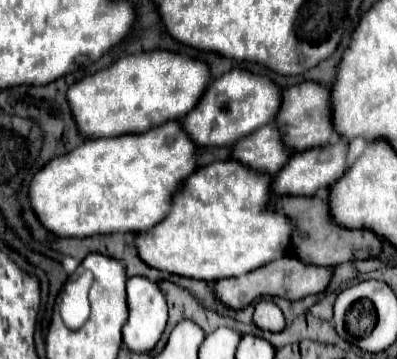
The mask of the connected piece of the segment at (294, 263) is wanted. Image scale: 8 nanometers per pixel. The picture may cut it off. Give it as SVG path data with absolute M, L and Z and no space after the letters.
M284 256L284 258L268 262L266 266L260 266L248 274L218 280L214 284L214 296L218 298L218 302L222 302L226 308L232 308L232 310L242 310L250 302L254 302L256 298L262 298L262 296L302 300L310 294L324 292L328 282L330 282L330 276L332 276L332 268L318 270L318 266L302 266L302 262L298 262L298 258L294 258L294 256Z

